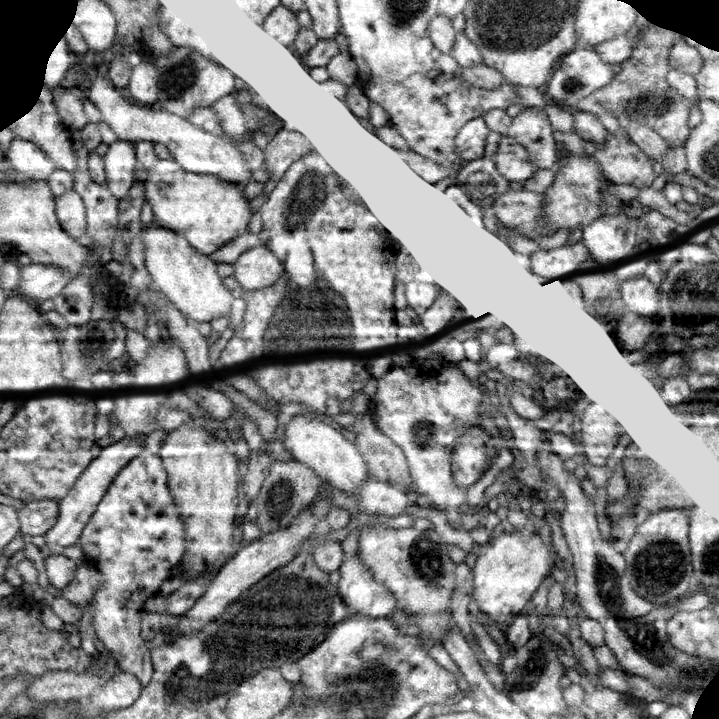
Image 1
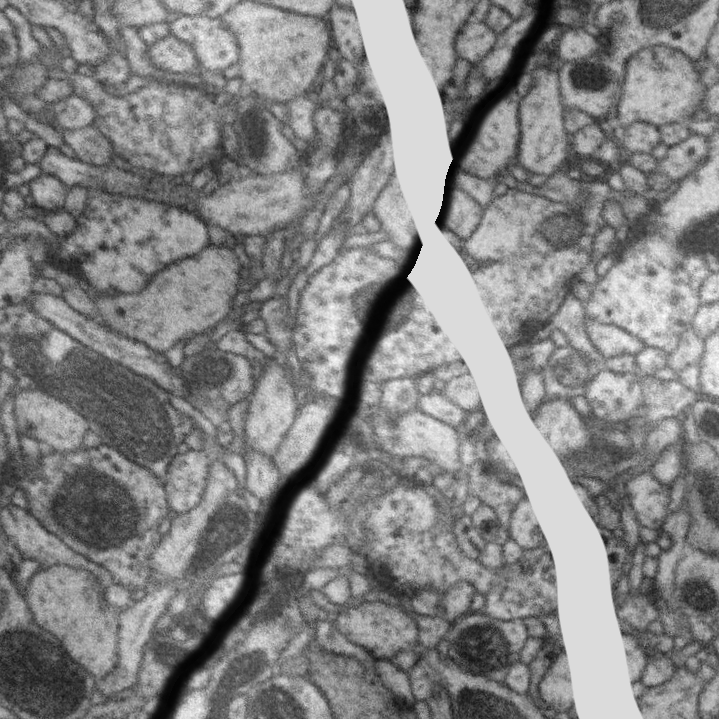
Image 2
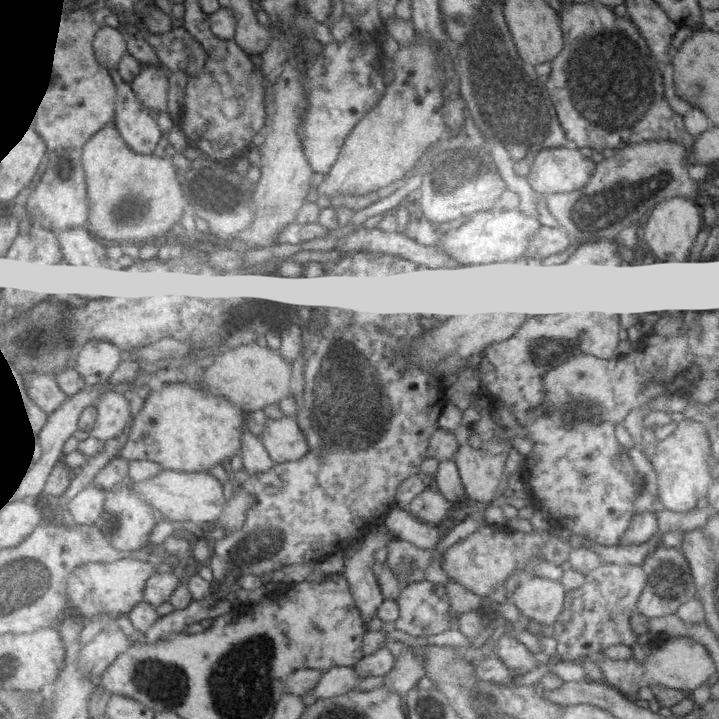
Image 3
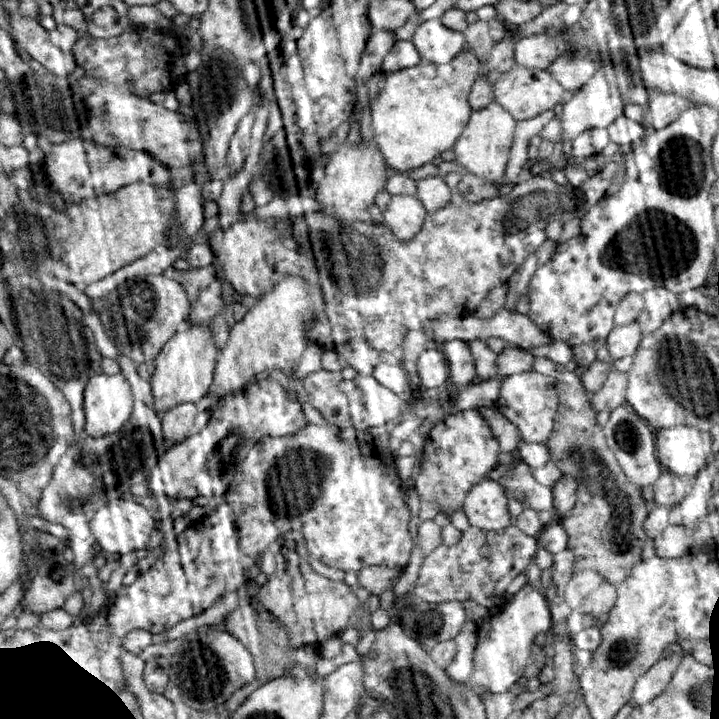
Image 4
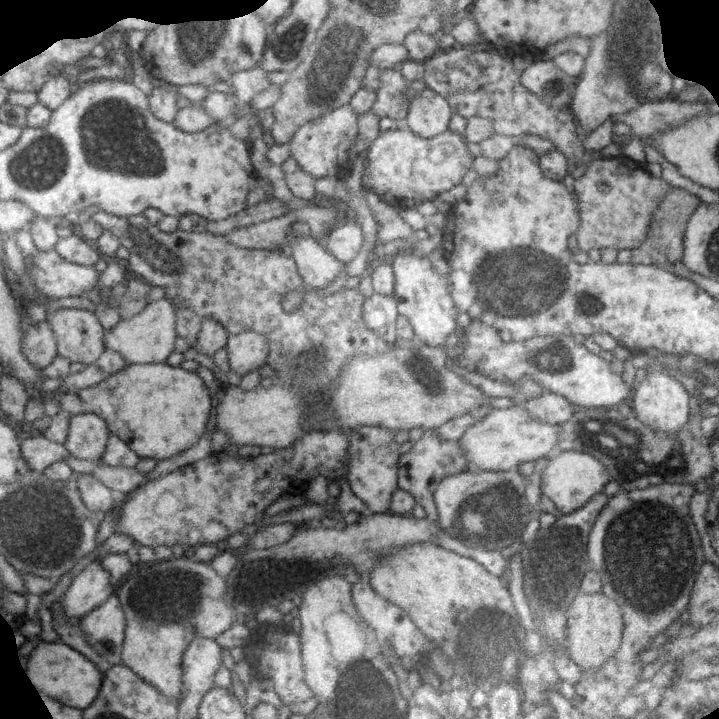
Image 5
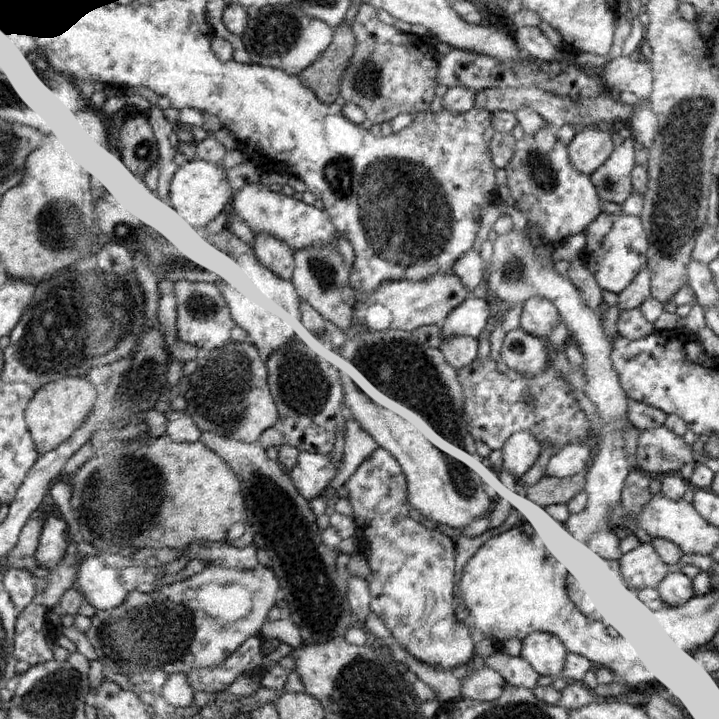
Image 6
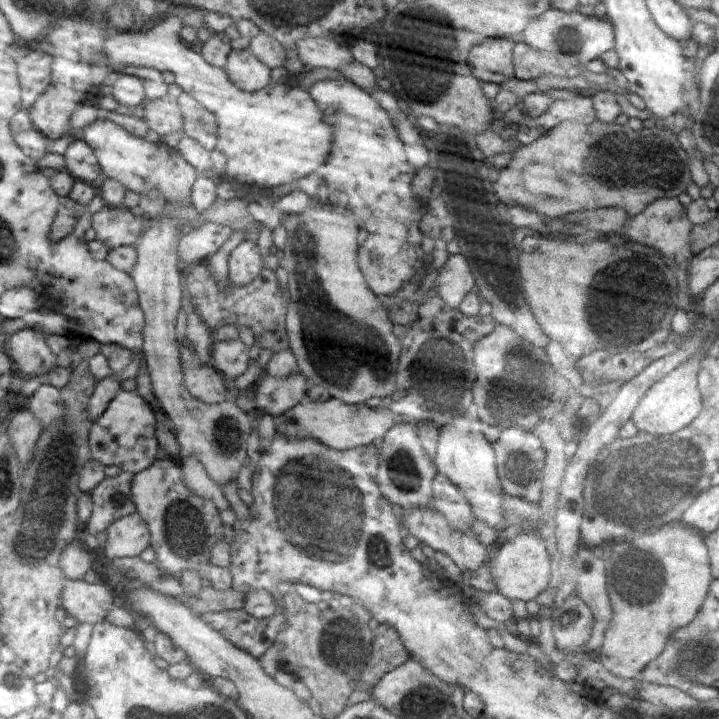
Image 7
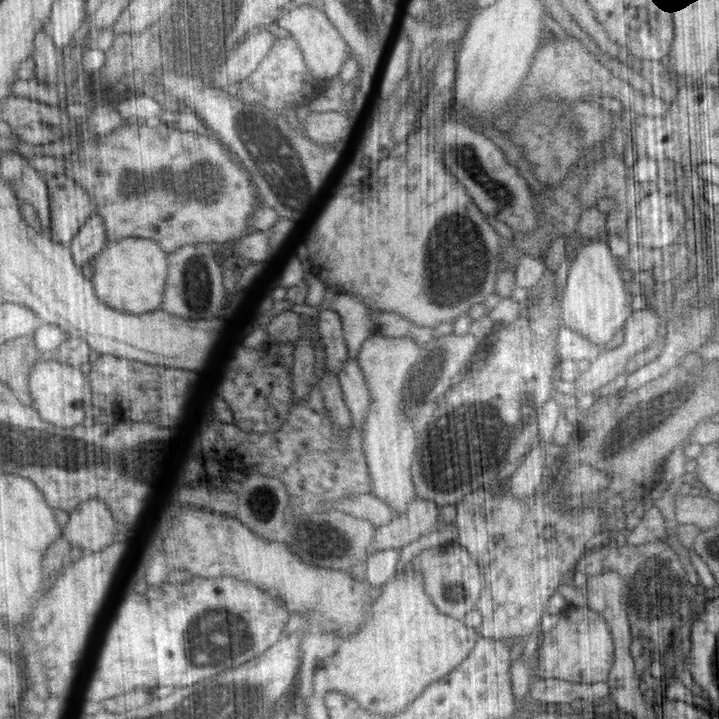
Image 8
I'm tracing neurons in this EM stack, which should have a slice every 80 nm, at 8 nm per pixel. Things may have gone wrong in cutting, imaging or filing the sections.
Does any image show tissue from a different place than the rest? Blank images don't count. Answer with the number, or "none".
8

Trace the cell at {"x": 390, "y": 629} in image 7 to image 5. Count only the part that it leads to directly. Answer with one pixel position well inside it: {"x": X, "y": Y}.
{"x": 665, "y": 244}

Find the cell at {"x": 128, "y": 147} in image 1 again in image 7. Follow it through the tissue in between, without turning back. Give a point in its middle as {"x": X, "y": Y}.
{"x": 244, "y": 68}

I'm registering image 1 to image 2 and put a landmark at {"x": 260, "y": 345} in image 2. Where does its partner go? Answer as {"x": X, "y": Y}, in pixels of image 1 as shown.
{"x": 271, "y": 441}

